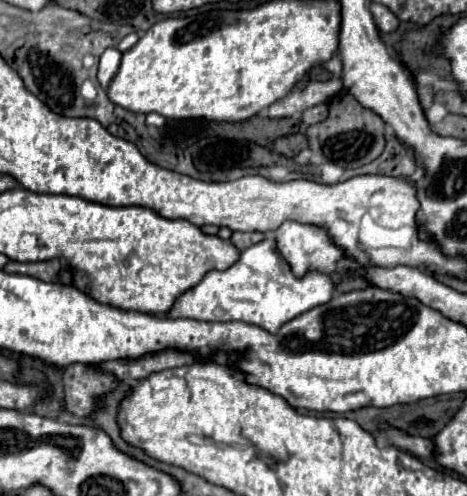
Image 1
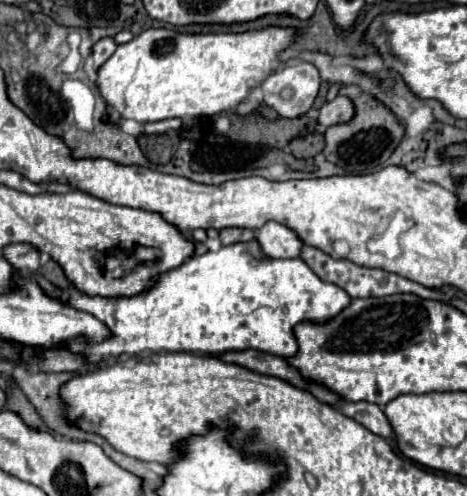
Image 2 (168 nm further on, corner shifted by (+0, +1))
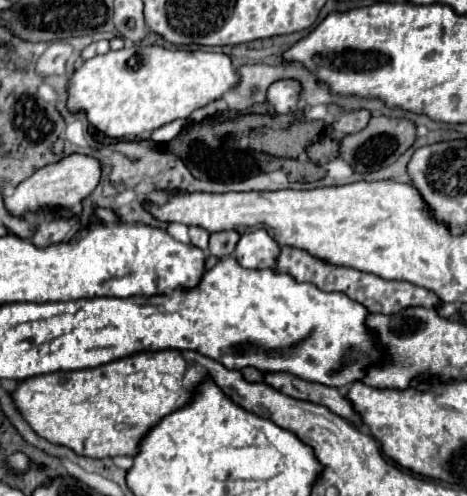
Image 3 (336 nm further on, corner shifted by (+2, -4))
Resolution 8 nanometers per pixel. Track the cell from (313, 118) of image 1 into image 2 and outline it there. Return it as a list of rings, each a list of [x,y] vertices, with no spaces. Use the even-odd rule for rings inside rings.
[[[337,96],[335,100],[325,102],[325,104],[319,108],[317,122],[327,128],[327,126],[331,126],[331,124],[347,122],[347,120],[351,120],[351,116],[353,116],[351,102],[349,102],[345,96]]]

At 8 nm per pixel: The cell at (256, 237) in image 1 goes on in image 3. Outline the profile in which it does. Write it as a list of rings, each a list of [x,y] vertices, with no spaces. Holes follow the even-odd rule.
[[[219,231],[219,233],[211,233],[209,235],[209,253],[225,259],[231,257],[235,245],[239,241],[239,233],[237,231]]]

